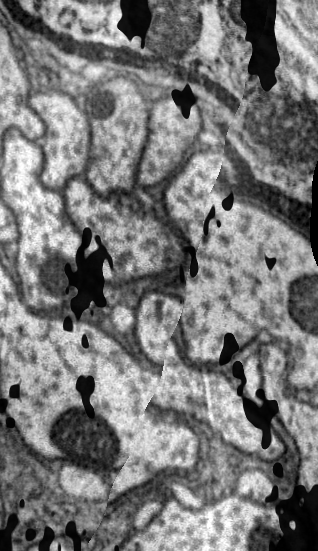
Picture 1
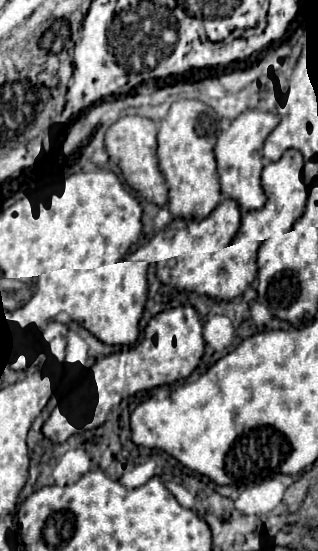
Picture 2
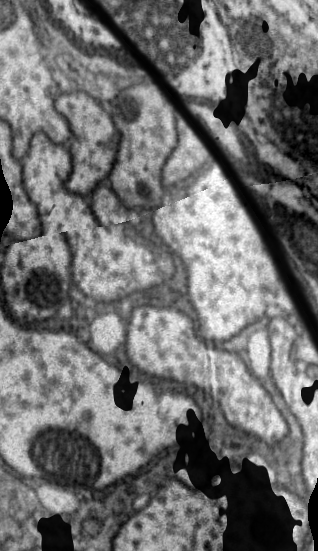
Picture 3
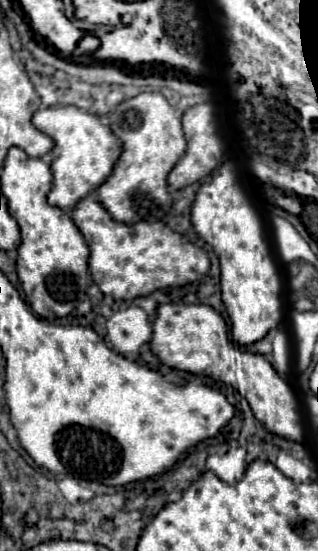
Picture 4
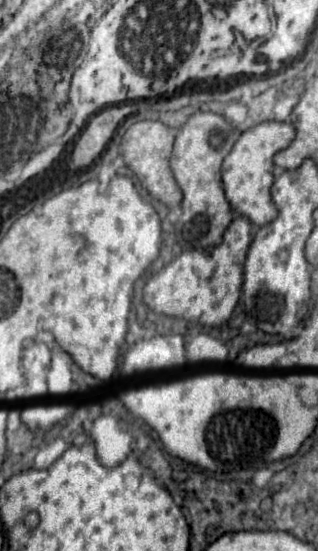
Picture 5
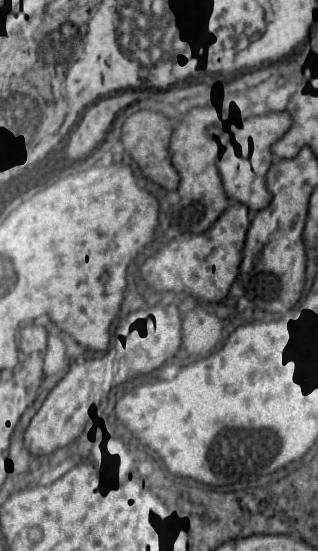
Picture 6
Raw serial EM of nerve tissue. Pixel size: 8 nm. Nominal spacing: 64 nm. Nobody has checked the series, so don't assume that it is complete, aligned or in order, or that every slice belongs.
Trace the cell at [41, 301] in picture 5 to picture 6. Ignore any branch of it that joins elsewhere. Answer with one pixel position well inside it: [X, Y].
[65, 254]

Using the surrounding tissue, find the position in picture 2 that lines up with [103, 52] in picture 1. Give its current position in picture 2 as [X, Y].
[203, 72]

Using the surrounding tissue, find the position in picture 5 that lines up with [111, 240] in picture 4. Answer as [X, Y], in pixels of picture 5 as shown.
[222, 262]

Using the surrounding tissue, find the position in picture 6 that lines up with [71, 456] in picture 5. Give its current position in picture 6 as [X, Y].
[74, 476]

